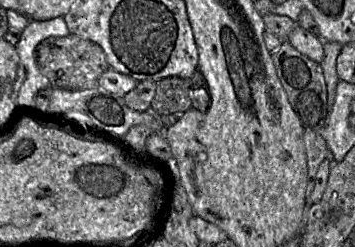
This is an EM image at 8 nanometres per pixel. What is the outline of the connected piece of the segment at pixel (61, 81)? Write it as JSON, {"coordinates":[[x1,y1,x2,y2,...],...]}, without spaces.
{"coordinates":[[71,33,42,40,35,49,35,61,41,74,49,80,50,87,70,91,96,86,99,77,110,68,100,45]]}

